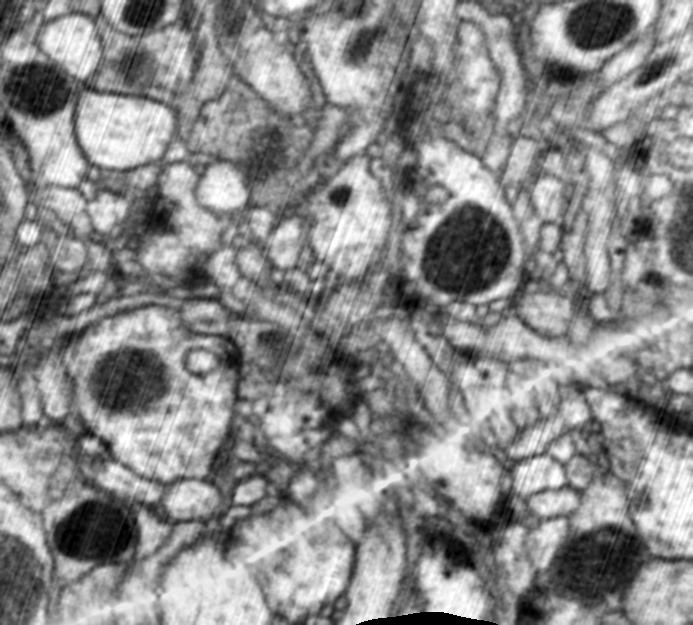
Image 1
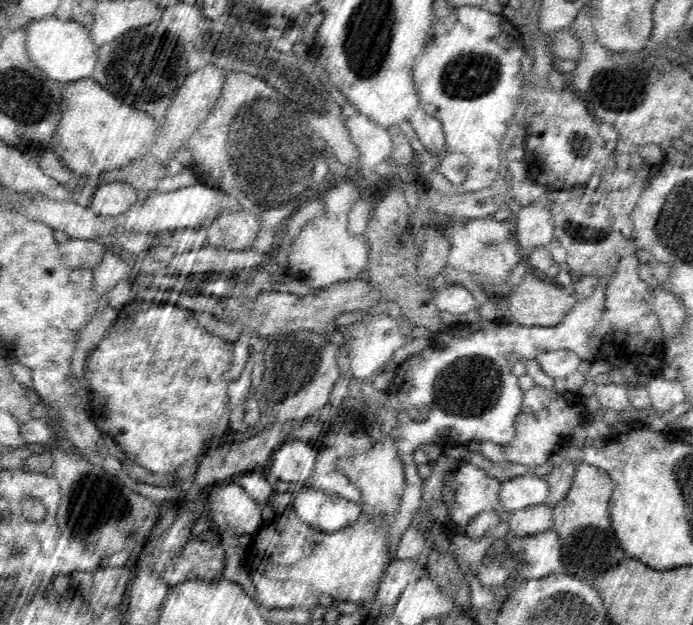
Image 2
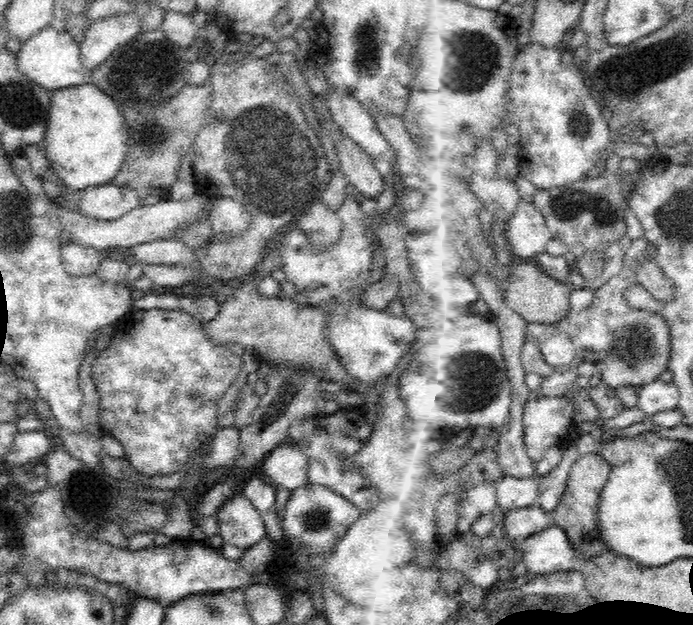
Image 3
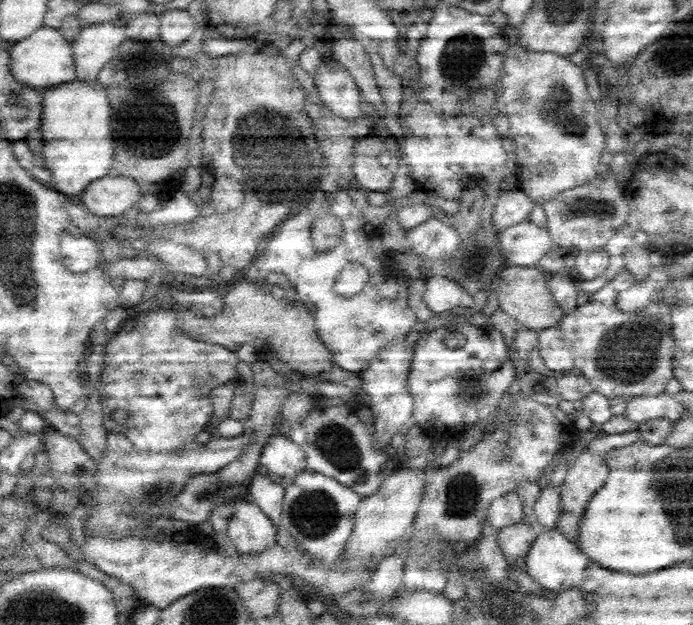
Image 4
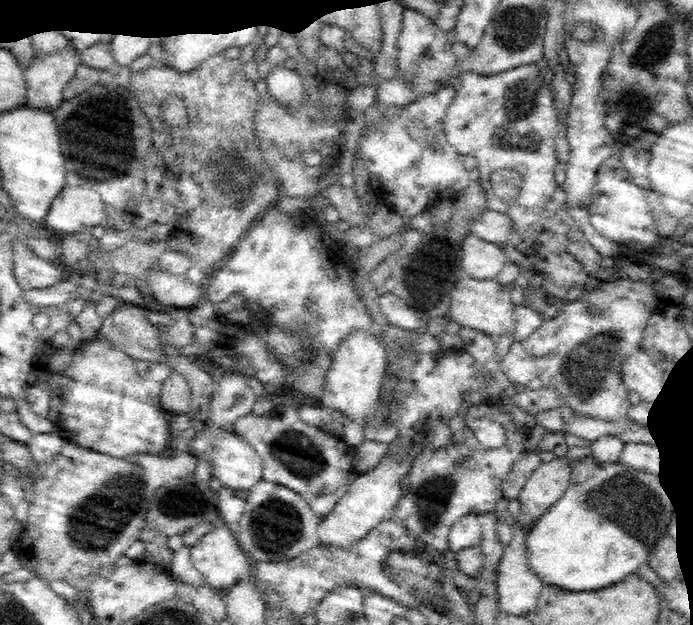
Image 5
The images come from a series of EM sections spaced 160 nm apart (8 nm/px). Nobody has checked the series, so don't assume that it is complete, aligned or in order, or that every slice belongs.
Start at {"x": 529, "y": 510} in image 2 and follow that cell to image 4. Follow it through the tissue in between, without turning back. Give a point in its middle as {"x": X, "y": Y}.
{"x": 515, "y": 541}

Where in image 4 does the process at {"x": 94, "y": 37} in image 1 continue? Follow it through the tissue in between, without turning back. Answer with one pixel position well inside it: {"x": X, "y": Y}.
{"x": 45, "y": 60}

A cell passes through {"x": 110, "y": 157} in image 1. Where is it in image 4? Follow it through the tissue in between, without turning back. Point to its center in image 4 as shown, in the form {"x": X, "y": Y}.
{"x": 77, "y": 130}

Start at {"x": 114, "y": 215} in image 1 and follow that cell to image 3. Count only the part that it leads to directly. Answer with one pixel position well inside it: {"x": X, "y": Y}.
{"x": 108, "y": 202}

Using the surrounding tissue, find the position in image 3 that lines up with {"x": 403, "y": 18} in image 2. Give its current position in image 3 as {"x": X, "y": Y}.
{"x": 403, "y": 24}

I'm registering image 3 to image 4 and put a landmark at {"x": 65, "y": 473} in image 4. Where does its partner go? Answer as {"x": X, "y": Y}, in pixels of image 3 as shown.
{"x": 64, "y": 479}

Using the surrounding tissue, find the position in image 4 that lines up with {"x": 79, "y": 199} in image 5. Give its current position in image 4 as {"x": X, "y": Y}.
{"x": 120, "y": 183}

